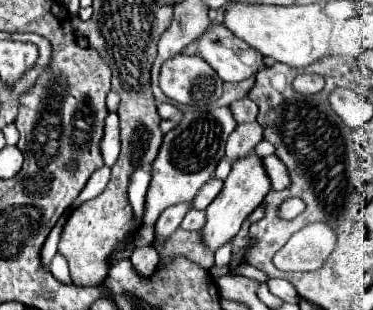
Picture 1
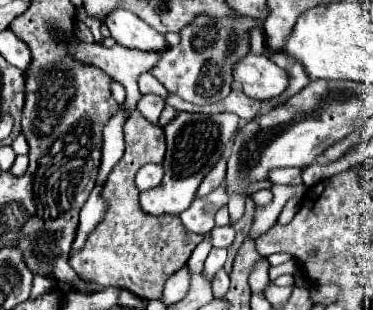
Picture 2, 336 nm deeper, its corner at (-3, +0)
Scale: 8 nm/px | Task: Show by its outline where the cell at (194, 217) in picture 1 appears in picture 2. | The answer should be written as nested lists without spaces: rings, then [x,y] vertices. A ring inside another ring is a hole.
[[[220,186],[216,192],[210,192],[204,198],[196,198],[194,204],[190,204],[190,208],[180,214],[180,220],[190,232],[206,234],[214,228],[214,214],[226,202],[228,202],[228,194],[224,186]]]

